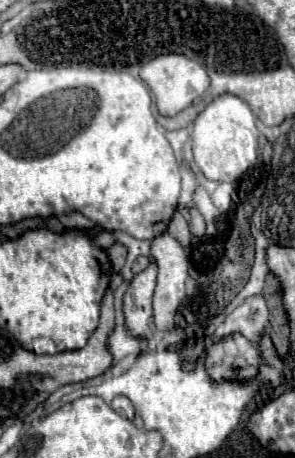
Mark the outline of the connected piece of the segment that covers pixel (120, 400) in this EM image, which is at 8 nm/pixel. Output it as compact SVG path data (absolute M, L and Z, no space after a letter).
M114 397L112 409L114 409L118 415L122 415L122 417L134 419L134 407L132 407L132 403L128 401L128 397Z

